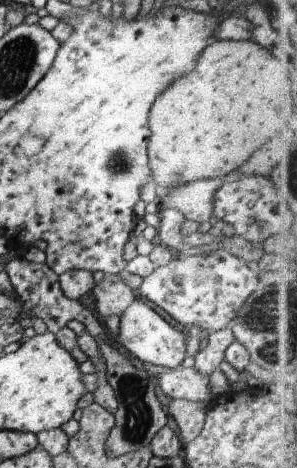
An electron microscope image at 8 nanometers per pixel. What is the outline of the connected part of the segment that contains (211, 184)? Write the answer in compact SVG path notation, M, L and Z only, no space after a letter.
M231 174L222 178L196 180L170 188L168 194L158 203L159 209L176 208L186 219L208 222L212 216L212 198L216 190L229 179Z

